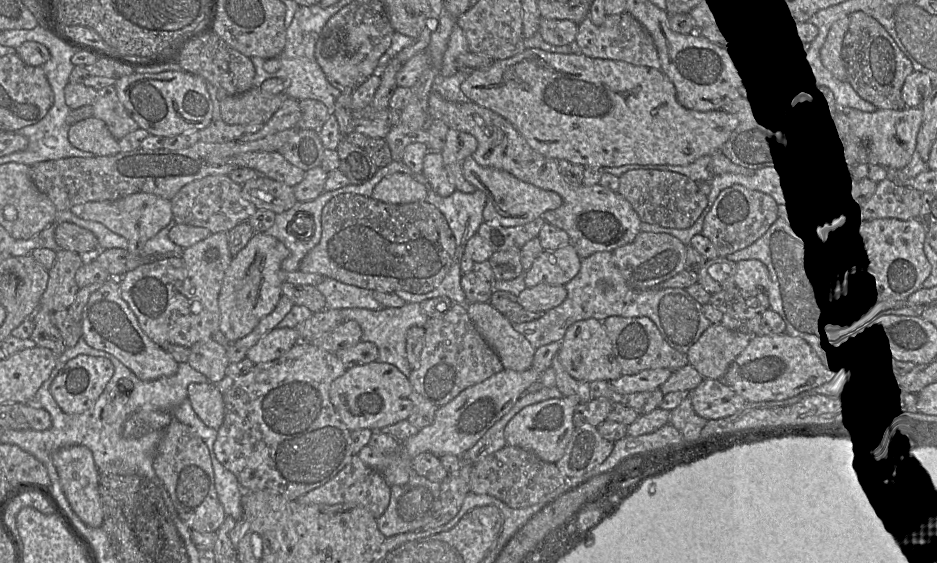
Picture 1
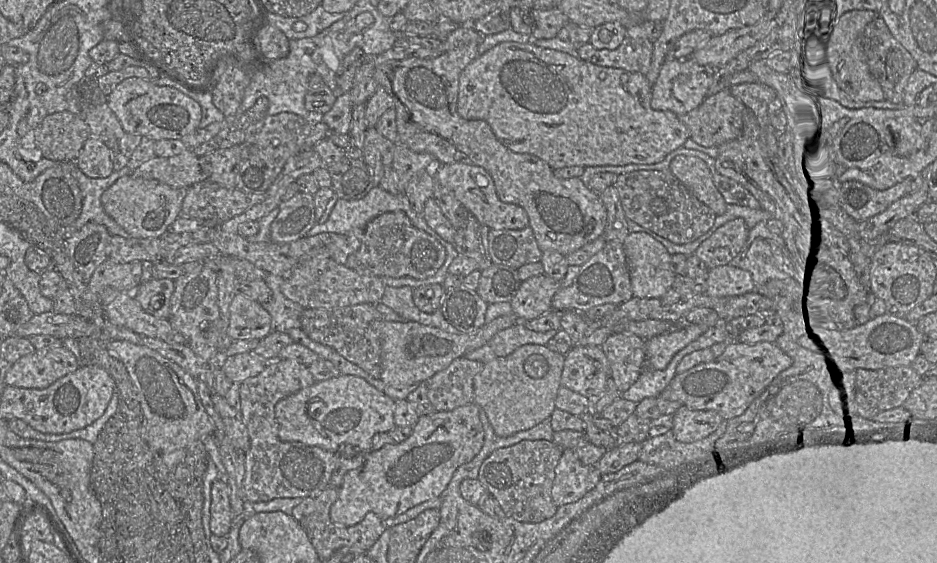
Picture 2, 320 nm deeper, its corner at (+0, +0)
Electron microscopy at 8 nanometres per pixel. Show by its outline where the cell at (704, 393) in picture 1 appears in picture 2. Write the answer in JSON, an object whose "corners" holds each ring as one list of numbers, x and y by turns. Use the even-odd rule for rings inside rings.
{"corners":[[681,405,673,414,672,431,678,441,691,443,713,433,723,419,714,410,693,410]]}

